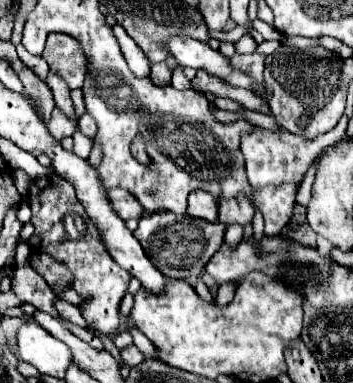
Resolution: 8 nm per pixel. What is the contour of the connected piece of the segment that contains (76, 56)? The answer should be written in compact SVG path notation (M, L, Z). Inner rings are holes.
M49 34L43 58L47 60L49 68L67 82L71 90L83 86L87 62L75 38L67 34Z

